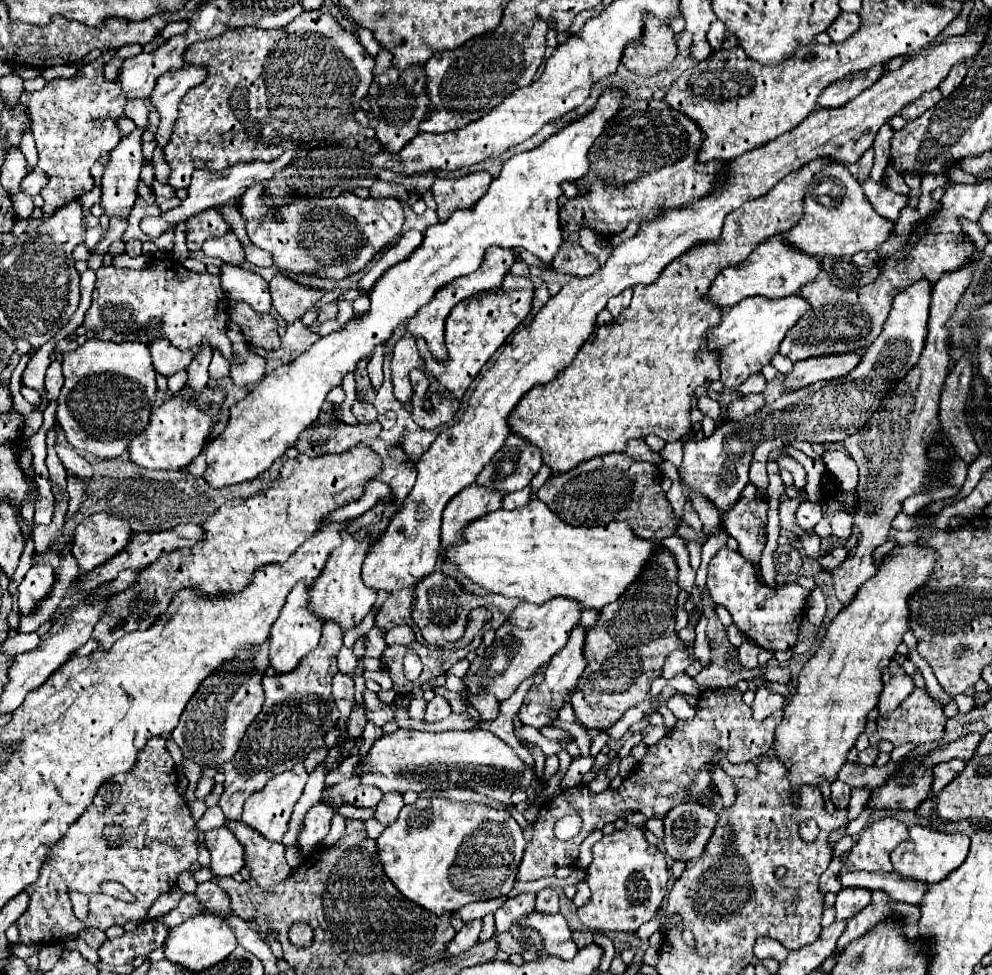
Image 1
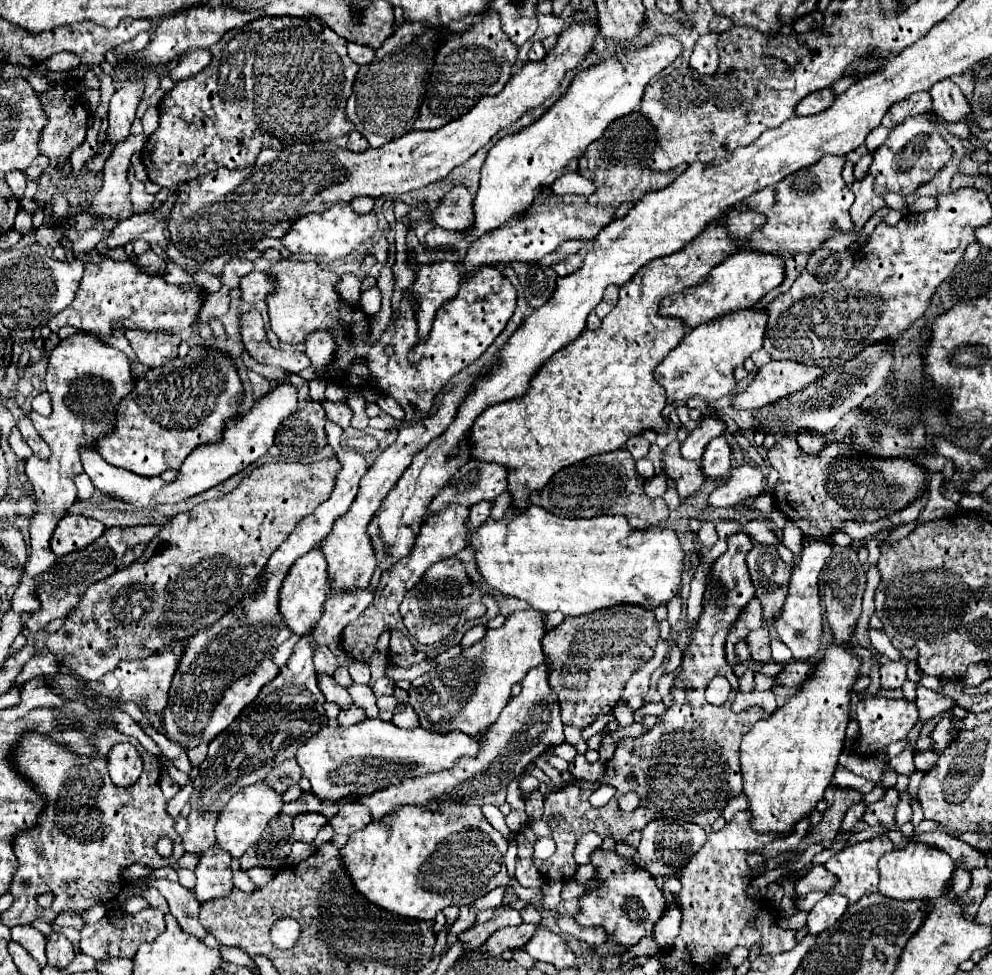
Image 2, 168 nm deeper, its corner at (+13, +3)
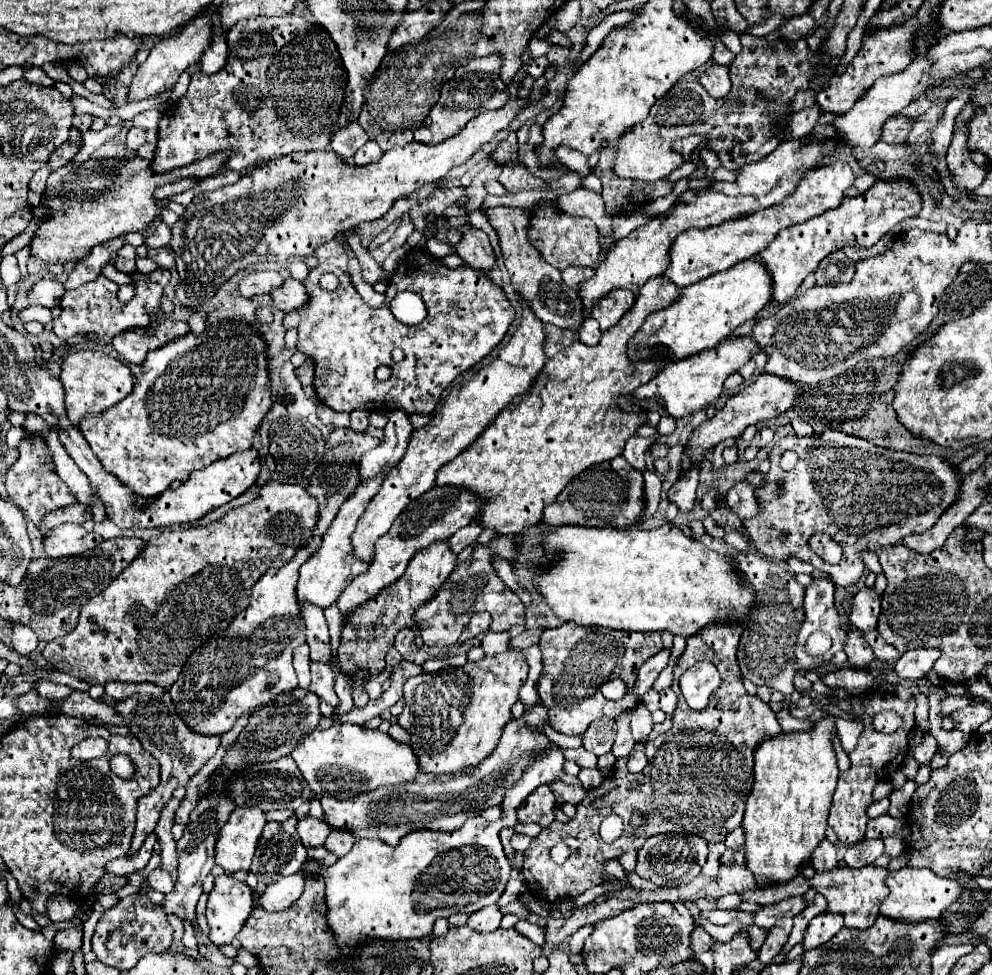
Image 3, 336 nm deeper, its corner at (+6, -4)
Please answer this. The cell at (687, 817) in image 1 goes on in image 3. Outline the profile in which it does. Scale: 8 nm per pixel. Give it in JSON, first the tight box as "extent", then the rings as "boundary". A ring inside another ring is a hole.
{"extent":[635,833,707,887],"boundary":[[[689,833],[653,835],[639,849],[635,873],[647,881],[653,881],[655,885],[681,887],[693,881],[701,873],[701,867],[705,865],[705,861],[707,861],[707,841],[703,837],[689,835]]]}

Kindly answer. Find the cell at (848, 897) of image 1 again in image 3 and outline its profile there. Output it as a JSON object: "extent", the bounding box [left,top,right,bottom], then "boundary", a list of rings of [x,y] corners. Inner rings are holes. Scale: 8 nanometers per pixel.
{"extent":[803,913,843,949],"boundary":[[[821,913],[821,915],[817,915],[809,923],[809,929],[805,931],[803,947],[805,949],[815,949],[815,947],[827,943],[841,927],[843,927],[841,913]]]}

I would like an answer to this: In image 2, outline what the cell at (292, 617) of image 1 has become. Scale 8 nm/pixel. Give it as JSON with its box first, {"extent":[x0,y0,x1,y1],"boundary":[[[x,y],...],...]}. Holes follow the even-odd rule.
{"extent":[280,548,332,634],"boundary":[[[314,548],[292,564],[292,568],[282,584],[282,590],[280,590],[280,614],[284,616],[288,628],[294,634],[310,632],[312,624],[320,620],[320,614],[324,610],[324,600],[330,594],[330,586],[332,586],[332,580],[328,578],[328,566],[326,566],[324,554],[320,554],[320,550]]]}

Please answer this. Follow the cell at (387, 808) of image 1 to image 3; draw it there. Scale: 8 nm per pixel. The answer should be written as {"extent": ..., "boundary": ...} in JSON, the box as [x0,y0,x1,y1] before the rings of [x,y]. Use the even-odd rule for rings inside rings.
{"extent":[325,829,355,857],"boundary":[[[333,829],[331,835],[329,835],[327,841],[325,841],[325,847],[327,847],[331,853],[343,857],[345,853],[351,851],[353,843],[355,843],[355,835],[353,835],[349,829]]]}

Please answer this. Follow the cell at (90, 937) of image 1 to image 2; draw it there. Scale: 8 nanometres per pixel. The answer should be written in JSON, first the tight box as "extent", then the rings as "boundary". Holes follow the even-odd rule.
{"extent":[54,910,84,930],"boundary":[[[62,910],[62,912],[56,916],[54,924],[56,924],[58,928],[68,928],[68,926],[72,926],[72,928],[76,928],[76,930],[80,930],[80,928],[84,926],[80,914],[74,912],[74,910]]]}

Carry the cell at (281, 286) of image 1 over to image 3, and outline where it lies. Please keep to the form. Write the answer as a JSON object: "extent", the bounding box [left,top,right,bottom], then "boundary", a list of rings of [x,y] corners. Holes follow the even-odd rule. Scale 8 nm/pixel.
{"extent":[283,249,515,415],"boundary":[[[411,249],[411,253],[399,263],[389,281],[385,305],[379,309],[365,305],[355,291],[349,273],[335,265],[319,265],[311,269],[303,285],[309,301],[301,309],[285,313],[283,325],[285,329],[297,329],[297,349],[315,359],[313,387],[317,397],[331,409],[347,413],[365,407],[367,411],[379,413],[403,409],[405,413],[431,415],[443,389],[457,375],[487,357],[501,343],[515,319],[515,309],[505,297],[505,291],[483,271],[471,267],[447,269],[423,249]],[[327,271],[337,275],[337,291],[321,289],[319,277]],[[405,289],[417,293],[427,307],[427,317],[413,327],[399,323],[389,309],[393,297]],[[395,347],[405,353],[405,359],[399,363],[391,359]],[[379,365],[391,367],[393,373],[387,381],[377,381],[375,369]]]}

